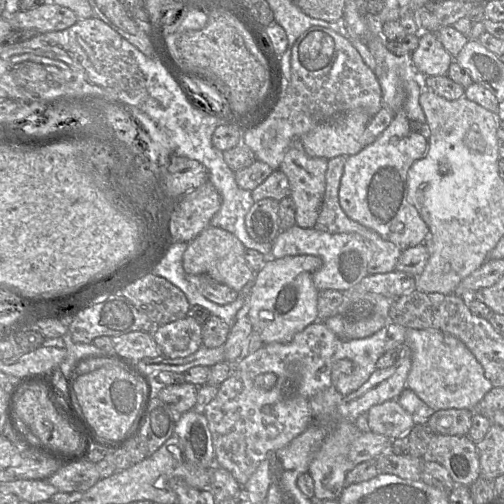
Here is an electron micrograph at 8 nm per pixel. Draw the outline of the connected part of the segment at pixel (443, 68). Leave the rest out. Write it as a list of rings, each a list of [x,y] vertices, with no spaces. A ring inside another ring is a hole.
[[[421,31],[419,45],[410,62],[420,77],[447,75],[454,58],[443,47],[435,32]]]

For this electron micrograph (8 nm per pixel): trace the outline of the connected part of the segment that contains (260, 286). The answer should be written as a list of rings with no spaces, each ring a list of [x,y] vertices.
[[[313,255],[267,258],[262,269],[254,272],[249,318],[253,331],[260,335],[264,344],[288,343],[297,333],[318,321],[319,291],[314,286],[312,276],[322,264],[322,259]]]

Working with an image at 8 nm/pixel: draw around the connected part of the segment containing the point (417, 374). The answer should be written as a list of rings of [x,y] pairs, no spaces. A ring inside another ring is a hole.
[[[407,329],[405,345],[412,353],[406,387],[434,411],[456,408],[475,410],[493,385],[466,345],[438,329]]]

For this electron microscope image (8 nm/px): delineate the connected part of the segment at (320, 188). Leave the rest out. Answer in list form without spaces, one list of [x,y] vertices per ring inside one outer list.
[[[295,141],[286,151],[280,170],[287,176],[290,197],[296,206],[296,224],[302,228],[314,228],[318,219],[326,191],[326,171],[328,159],[314,158],[305,153]]]

